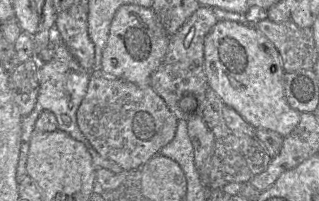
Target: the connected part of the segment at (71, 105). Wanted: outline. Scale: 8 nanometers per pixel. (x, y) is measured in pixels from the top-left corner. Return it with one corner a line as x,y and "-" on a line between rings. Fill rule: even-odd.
63,42
55,44
53,58
46,63
41,63
38,69
39,91
34,109
30,114
22,118
21,123
21,145
19,153
19,161
17,165
16,180
19,183
27,175
26,162
30,147
30,139
34,131
35,122
39,115
45,111
51,111
55,114
58,129
68,133
75,140
83,143
92,157
92,163
96,168
105,168
114,173
121,173
124,170
115,162
103,158
90,144
88,139
79,129
77,124
77,111
85,97
88,83
90,80
90,72
80,66
78,61
73,57

